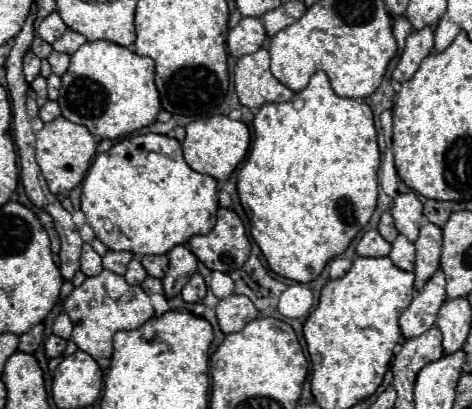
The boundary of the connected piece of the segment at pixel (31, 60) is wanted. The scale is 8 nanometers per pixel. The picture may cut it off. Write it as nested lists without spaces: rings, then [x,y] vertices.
[[[29,51],[29,53],[25,55],[25,61],[23,61],[23,73],[25,73],[27,83],[31,83],[31,81],[39,75],[39,65],[41,65],[41,61]]]

